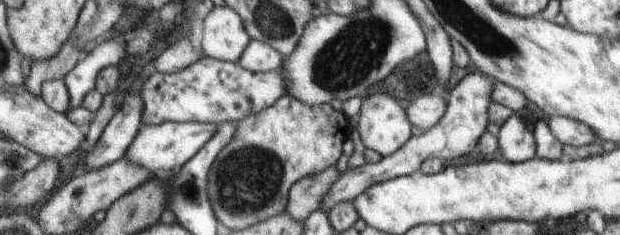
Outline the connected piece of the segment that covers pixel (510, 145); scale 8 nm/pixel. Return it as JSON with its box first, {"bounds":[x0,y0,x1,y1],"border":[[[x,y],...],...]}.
{"bounds":[498,112,536,163],"border":[[[518,112],[505,121],[498,134],[499,153],[511,163],[523,163],[536,157],[533,134],[523,123]]]}

